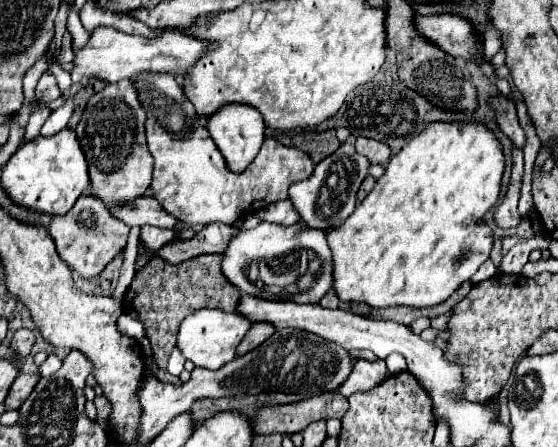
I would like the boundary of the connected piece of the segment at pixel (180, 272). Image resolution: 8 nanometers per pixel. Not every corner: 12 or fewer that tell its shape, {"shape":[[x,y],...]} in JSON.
{"shape":[[223,254],[181,264],[153,256],[123,298],[145,324],[159,368],[179,324],[201,308],[233,312],[241,292]]}

